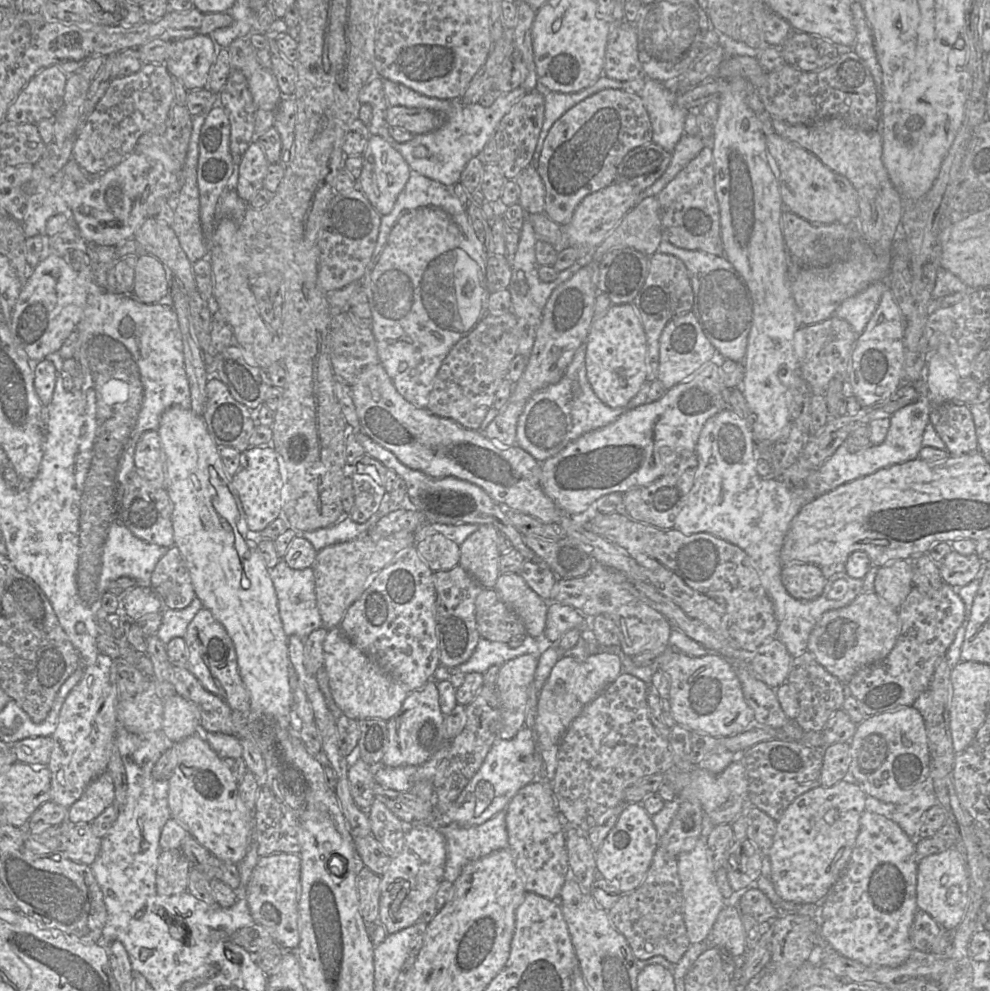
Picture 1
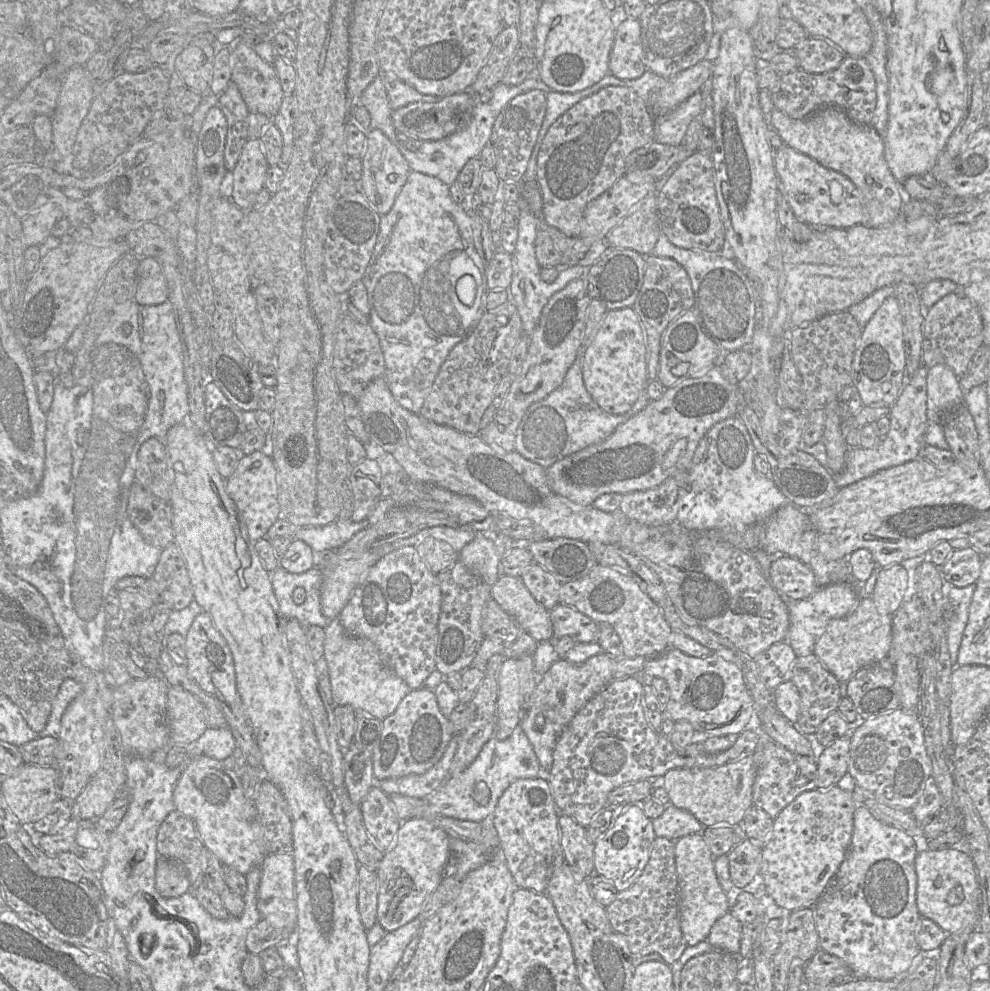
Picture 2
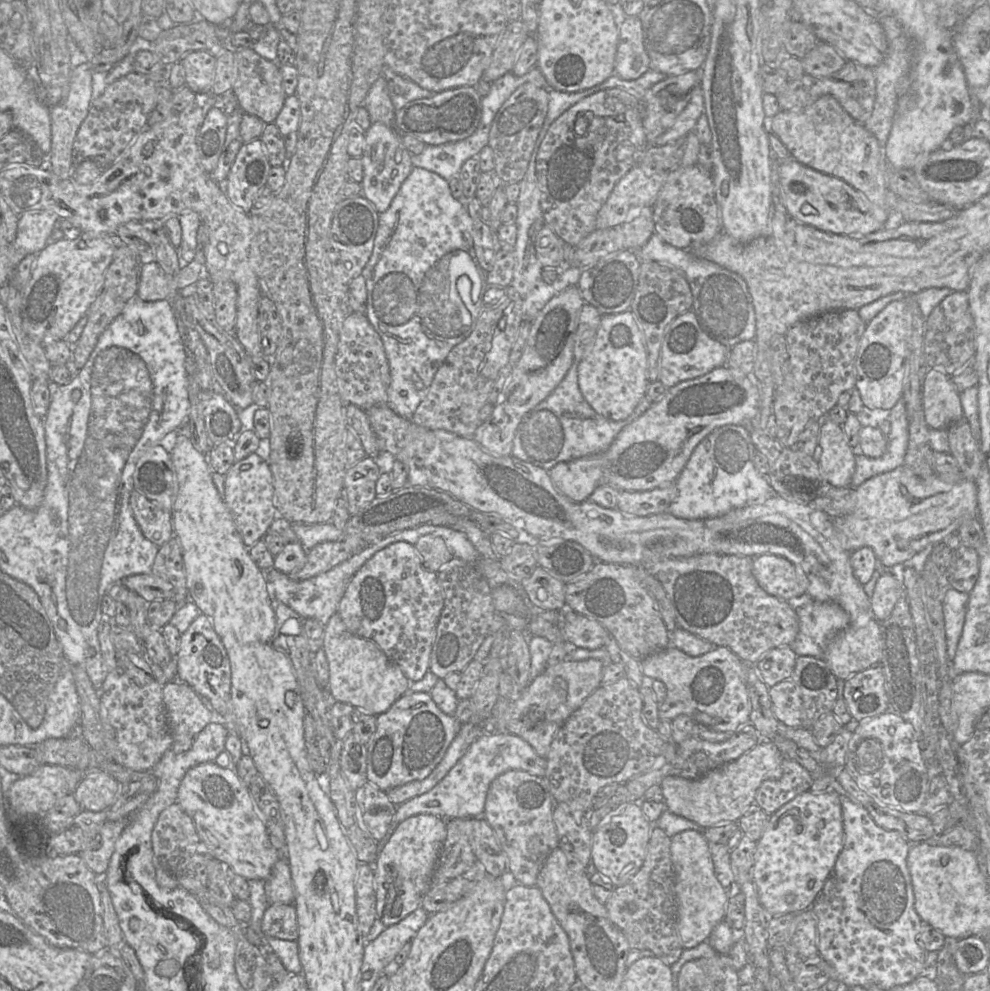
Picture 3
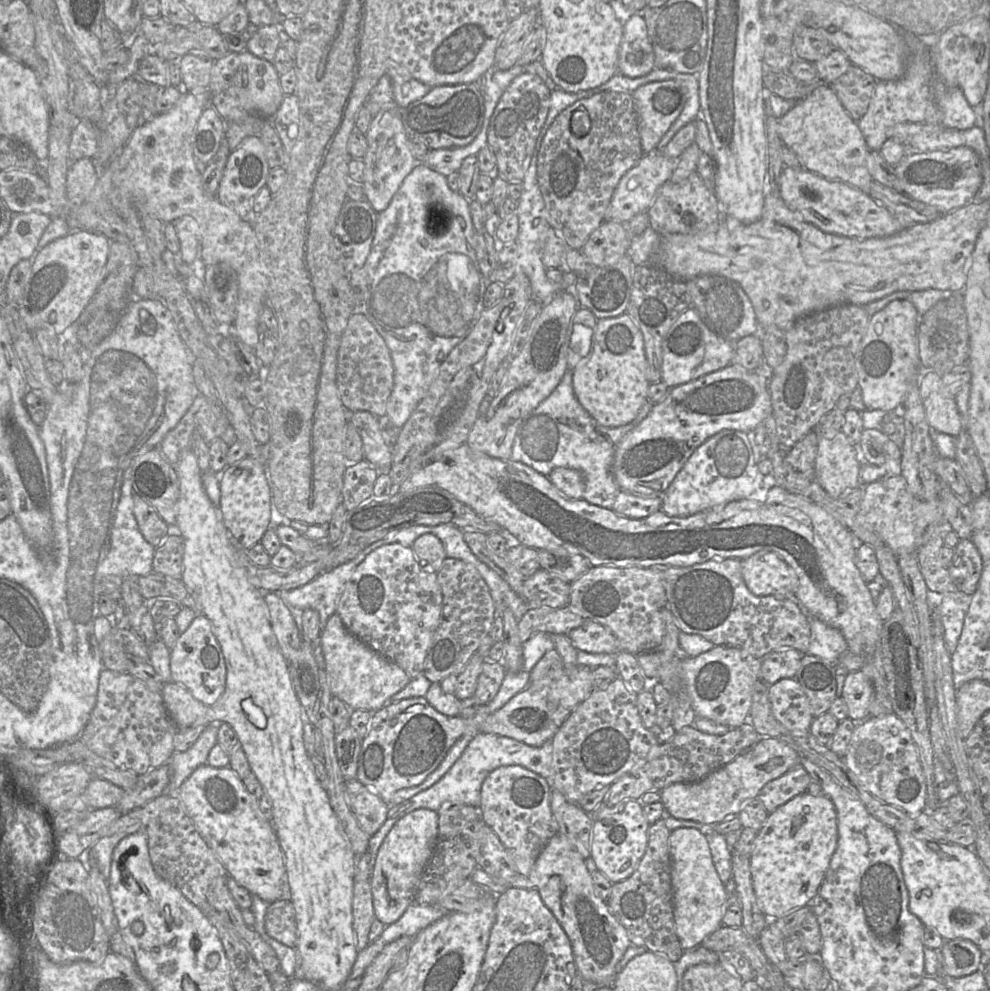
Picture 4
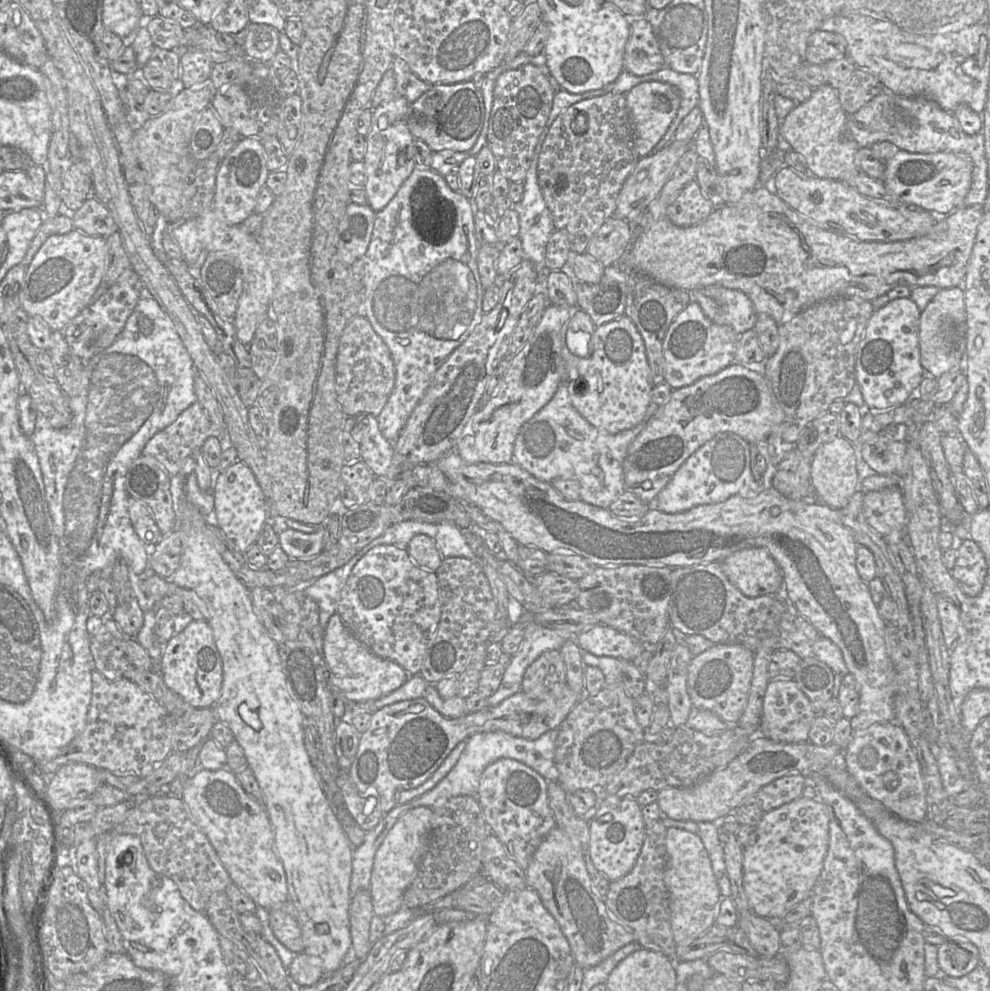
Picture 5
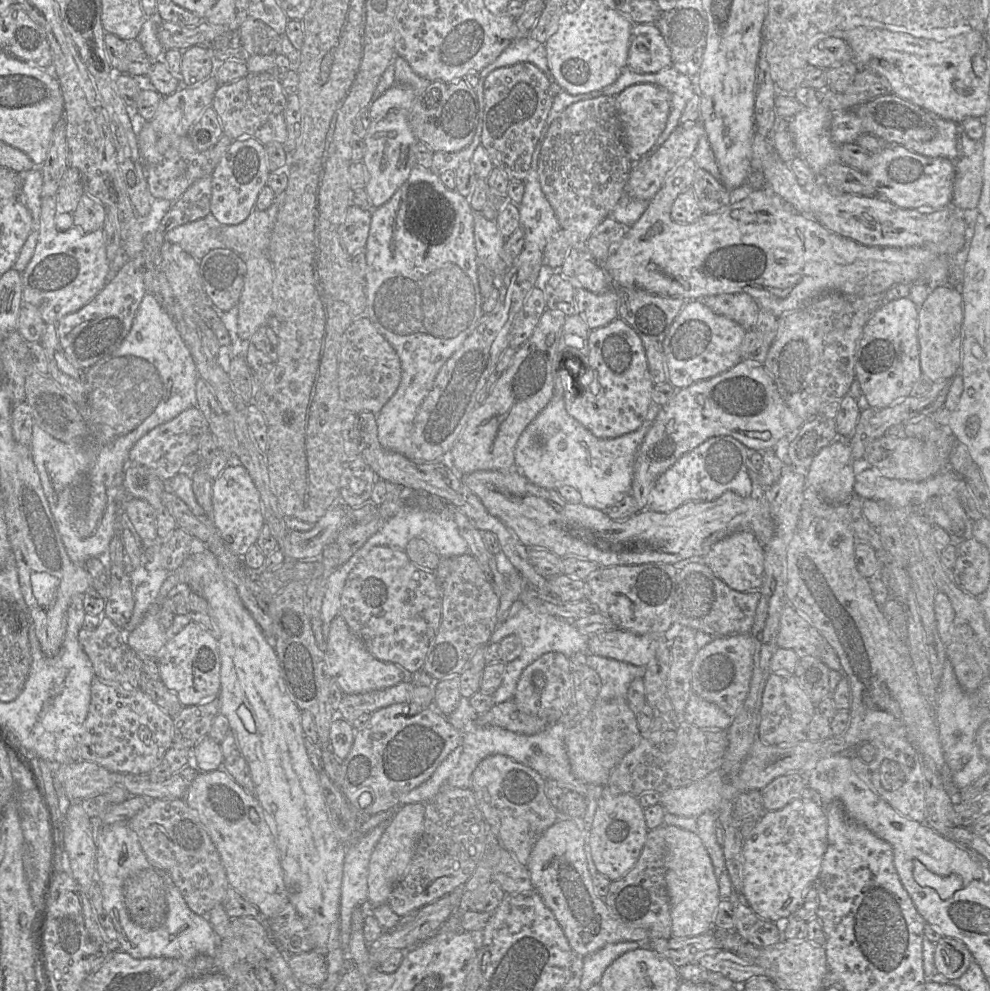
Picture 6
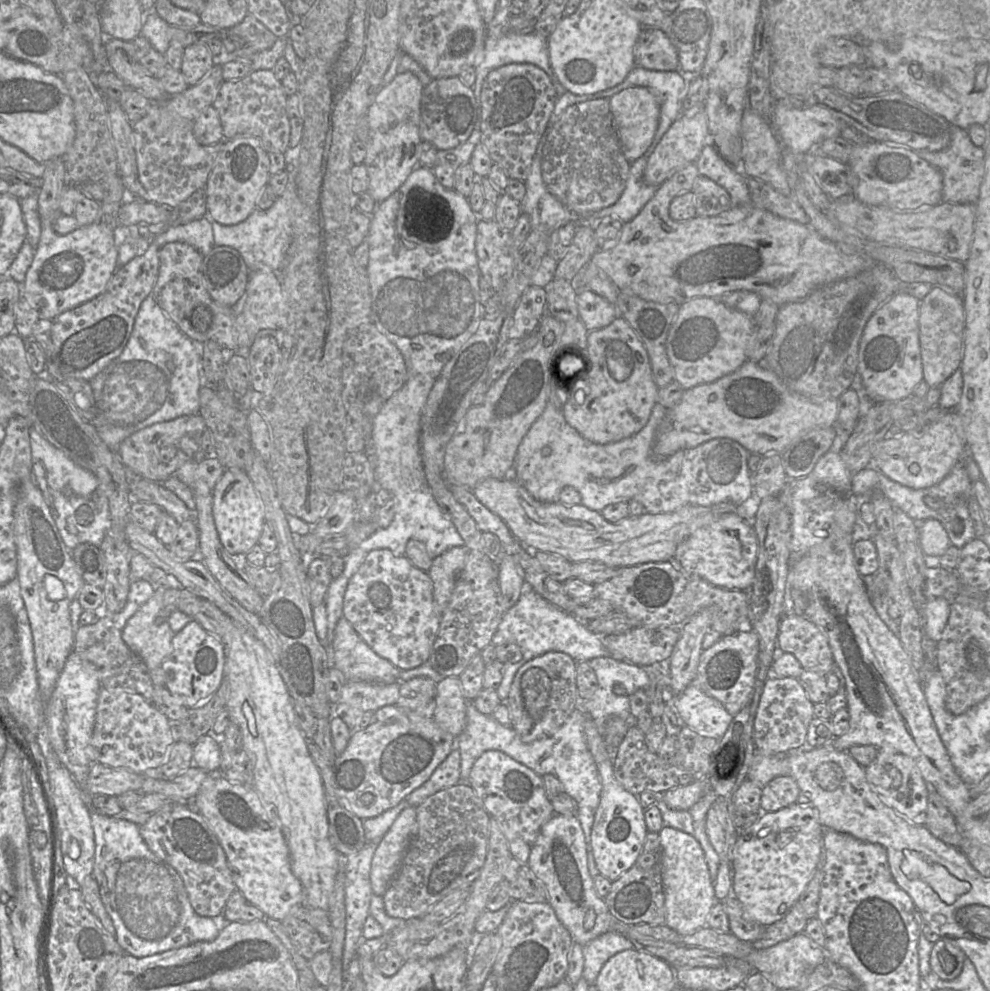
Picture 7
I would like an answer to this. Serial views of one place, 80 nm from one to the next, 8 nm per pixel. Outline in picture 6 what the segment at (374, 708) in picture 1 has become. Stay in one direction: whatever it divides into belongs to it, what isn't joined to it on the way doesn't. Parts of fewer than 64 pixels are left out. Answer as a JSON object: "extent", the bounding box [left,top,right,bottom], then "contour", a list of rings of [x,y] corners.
{"extent":[325,615,404,695],"contour":[[[341,615],[336,616],[330,624],[325,654],[328,672],[345,695],[382,690],[404,681],[402,668],[394,663],[383,662],[374,657],[361,639],[350,630]]]}

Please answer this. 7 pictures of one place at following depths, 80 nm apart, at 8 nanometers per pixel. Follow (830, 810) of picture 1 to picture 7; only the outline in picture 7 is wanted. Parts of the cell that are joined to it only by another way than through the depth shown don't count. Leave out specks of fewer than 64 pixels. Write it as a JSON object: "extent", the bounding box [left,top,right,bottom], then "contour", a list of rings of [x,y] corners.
{"extent":[732,803,824,926],"contour":[[[794,803],[775,812],[763,812],[760,820],[746,831],[746,835],[737,839],[732,861],[732,895],[739,900],[751,920],[769,926],[786,917],[819,866],[823,836],[824,828],[819,823],[815,808]]]}

